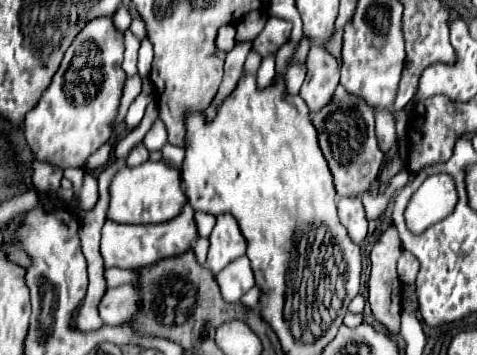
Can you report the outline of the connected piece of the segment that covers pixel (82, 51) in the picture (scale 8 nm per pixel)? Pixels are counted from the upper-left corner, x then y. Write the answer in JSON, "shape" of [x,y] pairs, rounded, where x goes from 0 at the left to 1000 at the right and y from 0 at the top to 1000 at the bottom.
{"shape":[[[224,45],[195,51],[157,101],[103,248],[52,327],[52,394],[78,445],[115,456],[128,473],[174,468],[237,383],[237,344],[266,220],[254,192],[258,141],[258,96]]]}

